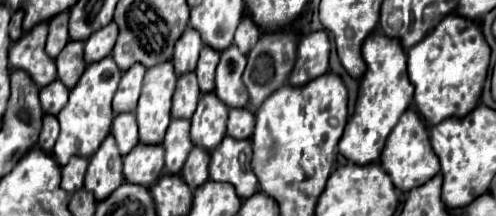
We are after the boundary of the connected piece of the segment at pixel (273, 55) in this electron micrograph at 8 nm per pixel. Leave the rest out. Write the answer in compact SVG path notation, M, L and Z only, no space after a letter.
M268 32L262 34L258 44L248 54L248 66L244 70L244 84L250 94L250 108L256 110L274 90L288 82L288 74L292 72L296 62L296 36L292 32Z

